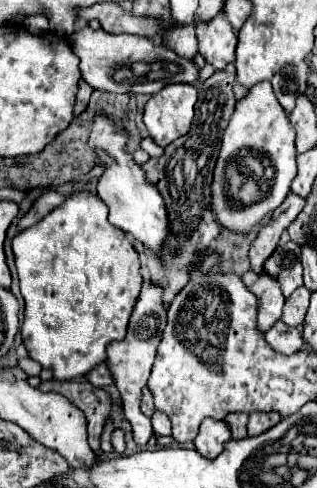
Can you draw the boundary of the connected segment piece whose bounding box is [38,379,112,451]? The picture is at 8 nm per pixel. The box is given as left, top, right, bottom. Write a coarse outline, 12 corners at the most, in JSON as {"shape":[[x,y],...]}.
{"shape":[[46,381],[40,391],[68,397],[88,419],[88,443],[100,451],[112,397],[90,381]]}

